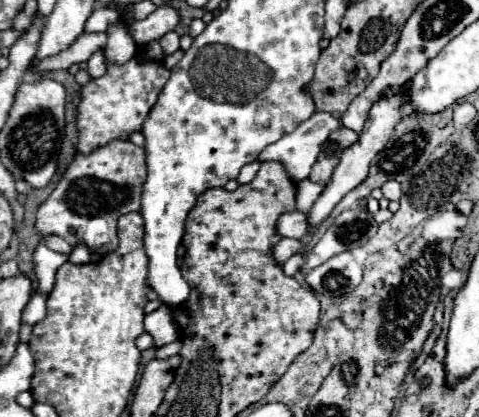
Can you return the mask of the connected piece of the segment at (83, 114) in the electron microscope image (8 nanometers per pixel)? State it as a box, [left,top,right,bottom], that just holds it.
[77,57,169,153]

